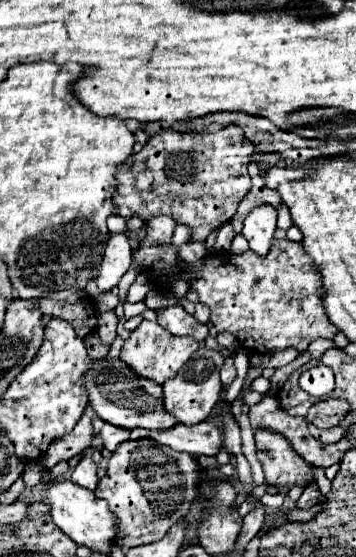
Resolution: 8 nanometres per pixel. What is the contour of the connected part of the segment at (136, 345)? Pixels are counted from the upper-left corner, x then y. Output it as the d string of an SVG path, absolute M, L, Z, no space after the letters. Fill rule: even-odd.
M143 322L137 330L131 332L131 336L125 340L123 348L121 348L121 360L133 368L139 376L145 376L149 380L155 380L157 384L163 384L163 380L175 376L175 372L191 358L191 354L199 348L199 344L195 340L187 340L187 338L179 338L179 336L171 336L171 332L167 332L163 326L159 326L157 322Z

